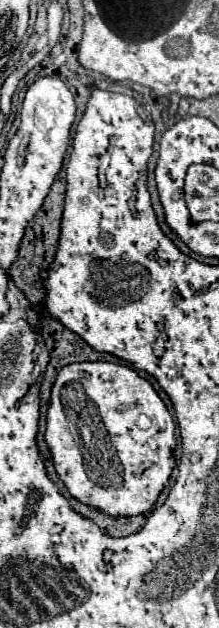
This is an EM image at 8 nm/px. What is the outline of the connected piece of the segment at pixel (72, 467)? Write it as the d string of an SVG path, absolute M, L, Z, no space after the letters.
M72 363L66 365L52 387L46 415L46 443L70 495L112 517L140 515L152 509L160 491L168 485L174 461L174 421L154 387L134 369L116 363Z

